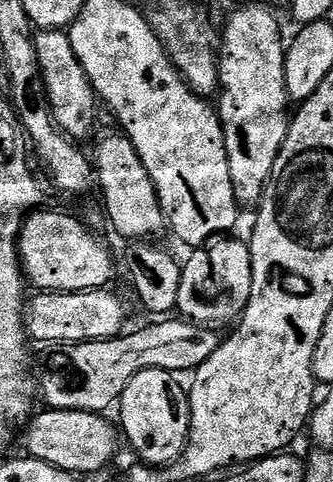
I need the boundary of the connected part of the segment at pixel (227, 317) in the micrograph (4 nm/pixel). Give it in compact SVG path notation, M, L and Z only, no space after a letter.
M216 236L192 249L187 262L182 263L181 292L178 313L186 321L196 326L208 328L230 327L243 317L243 309L249 304L253 268L251 267L251 247L246 241L235 236Z

